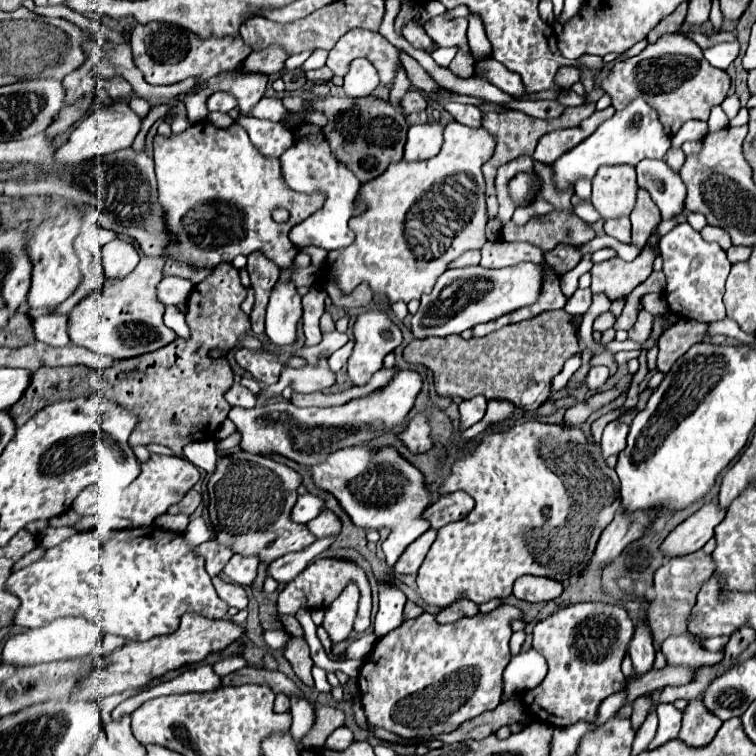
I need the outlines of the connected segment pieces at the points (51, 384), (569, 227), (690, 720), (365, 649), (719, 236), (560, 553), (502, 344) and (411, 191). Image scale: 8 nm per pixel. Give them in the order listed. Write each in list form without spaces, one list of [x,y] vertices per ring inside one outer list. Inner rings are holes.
[[[220,263],[206,281],[194,287],[188,299],[188,319],[192,319],[190,339],[176,339],[158,351],[128,361],[116,361],[116,365],[104,373],[96,373],[92,369],[38,369],[32,375],[28,393],[24,393],[8,413],[16,427],[20,427],[52,401],[102,393],[140,417],[140,425],[130,439],[132,447],[160,443],[170,447],[178,457],[184,457],[182,447],[186,441],[212,439],[214,431],[230,411],[224,393],[232,387],[234,375],[226,357],[210,359],[208,351],[216,347],[230,349],[238,345],[244,333],[250,331],[250,317],[240,309],[244,299],[246,289],[240,283],[240,273],[232,263]]]
[[[552,211],[546,217],[532,219],[526,225],[514,225],[512,221],[502,223],[502,241],[532,241],[542,251],[550,251],[560,243],[580,247],[594,239],[594,229],[568,211]]]
[[[692,697],[682,717],[680,741],[694,749],[704,747],[714,739],[720,727],[722,727],[722,721],[718,717],[712,717],[706,709],[702,709],[702,703],[698,701],[698,697]]]
[[[372,633],[363,635],[350,643],[346,649],[344,660],[364,660],[374,648],[377,637]]]
[[[706,225],[702,231],[700,231],[700,235],[706,239],[706,241],[716,241],[724,251],[728,251],[730,247],[732,247],[732,241],[730,241],[730,235],[724,231],[724,229],[720,229],[720,227],[712,227],[712,225]]]
[[[538,421],[514,423],[508,431],[486,435],[480,445],[462,461],[452,465],[452,475],[440,485],[440,493],[466,491],[476,503],[474,509],[456,523],[448,523],[438,529],[438,537],[432,543],[428,555],[418,569],[418,593],[426,603],[448,607],[458,599],[470,599],[474,603],[488,603],[490,599],[506,599],[512,593],[512,585],[522,575],[550,577],[566,585],[572,575],[580,575],[588,565],[588,557],[596,549],[600,533],[612,521],[620,507],[620,481],[616,473],[606,465],[600,445],[588,439],[580,427],[548,425]],[[550,467],[566,469],[566,483]]]
[[[558,309],[544,311],[520,325],[506,325],[480,339],[472,337],[466,341],[456,335],[446,339],[430,337],[424,341],[410,341],[404,347],[404,359],[432,371],[438,395],[456,395],[462,399],[482,395],[486,401],[502,399],[518,409],[534,411],[550,399],[552,379],[562,371],[564,363],[580,351],[570,319],[572,317],[566,311]]]
[[[450,121],[444,129],[442,151],[428,161],[398,161],[392,163],[376,181],[362,185],[360,199],[368,209],[350,221],[356,239],[350,247],[328,253],[324,273],[338,277],[338,287],[350,293],[356,285],[366,281],[374,293],[386,295],[388,303],[412,301],[430,293],[436,279],[446,271],[446,265],[468,249],[482,249],[486,243],[486,201],[484,201],[484,175],[482,165],[492,157],[496,147],[494,135],[484,127],[468,127],[458,121]]]

